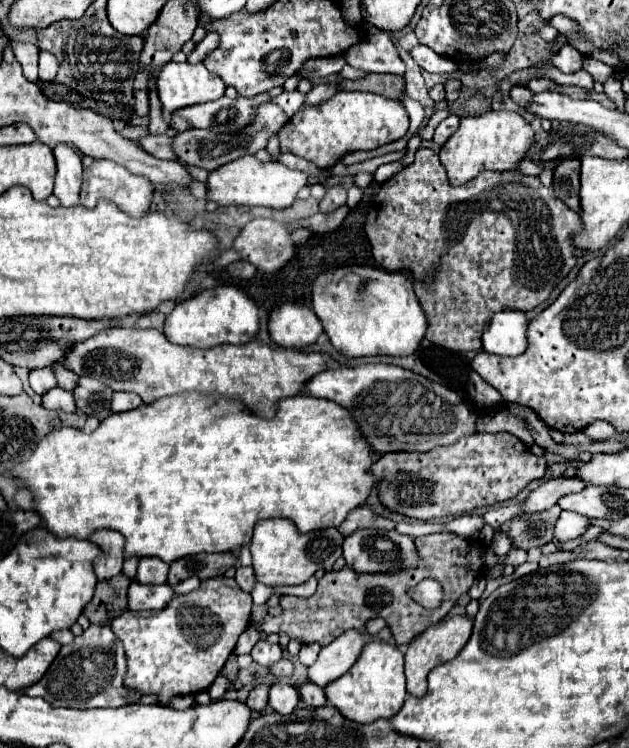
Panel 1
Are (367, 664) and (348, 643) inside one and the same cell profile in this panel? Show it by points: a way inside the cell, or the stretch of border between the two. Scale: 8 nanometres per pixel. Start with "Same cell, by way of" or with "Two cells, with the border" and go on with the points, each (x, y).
Two cells, with the border (324, 689), (329, 682), (334, 682), (343, 674), (346, 674), (359, 659), (361, 652), (377, 638)

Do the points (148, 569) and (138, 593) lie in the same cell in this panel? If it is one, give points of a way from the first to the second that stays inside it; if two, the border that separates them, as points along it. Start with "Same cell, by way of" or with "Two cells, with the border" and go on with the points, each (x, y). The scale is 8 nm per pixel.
Two cells, with the border (134, 579), (137, 579), (139, 582), (141, 582), (141, 584), (167, 584)

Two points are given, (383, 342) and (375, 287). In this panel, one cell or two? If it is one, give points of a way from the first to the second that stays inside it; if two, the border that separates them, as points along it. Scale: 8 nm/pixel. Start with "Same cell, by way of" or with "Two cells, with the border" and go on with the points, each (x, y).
Same cell, by way of (393, 311)

